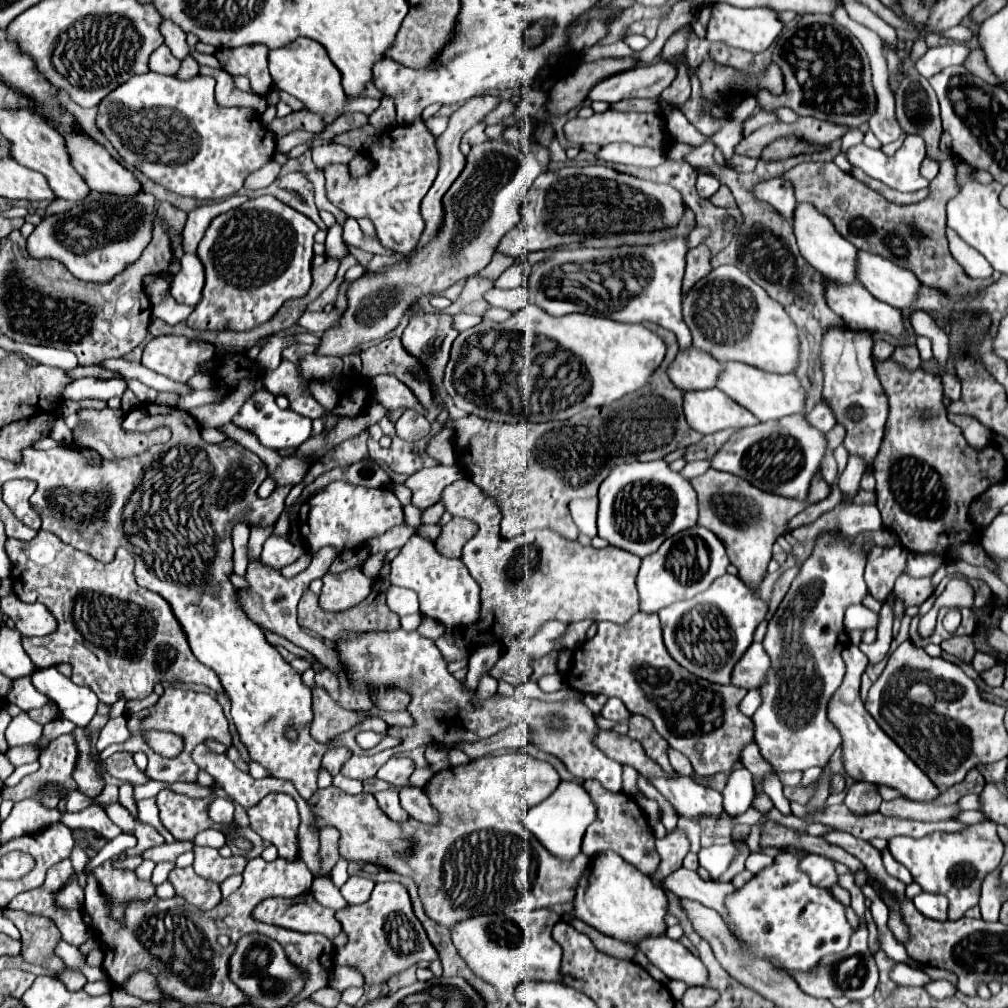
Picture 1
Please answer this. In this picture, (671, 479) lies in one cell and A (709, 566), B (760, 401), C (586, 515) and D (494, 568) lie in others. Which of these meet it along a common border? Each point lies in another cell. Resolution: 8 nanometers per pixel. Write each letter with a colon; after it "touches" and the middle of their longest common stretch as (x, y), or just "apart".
A: touches (669, 537)
B: apart
C: touches (596, 516)
D: touches (627, 550)

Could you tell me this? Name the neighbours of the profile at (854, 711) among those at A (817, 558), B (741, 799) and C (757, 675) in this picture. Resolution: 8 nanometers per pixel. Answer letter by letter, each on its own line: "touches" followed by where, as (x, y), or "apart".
A: touches (832, 696)
B: apart
C: apart

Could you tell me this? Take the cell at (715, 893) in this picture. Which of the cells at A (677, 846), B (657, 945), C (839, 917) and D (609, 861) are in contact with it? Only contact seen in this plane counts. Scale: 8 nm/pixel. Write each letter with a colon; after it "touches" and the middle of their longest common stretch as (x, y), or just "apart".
A: touches (670, 873)
B: apart
C: touches (723, 901)
D: touches (665, 889)

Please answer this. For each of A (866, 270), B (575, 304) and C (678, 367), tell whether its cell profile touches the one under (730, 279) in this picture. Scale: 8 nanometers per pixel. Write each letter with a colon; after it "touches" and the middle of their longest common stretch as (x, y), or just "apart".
A: apart
B: touches (685, 323)
C: touches (709, 354)

